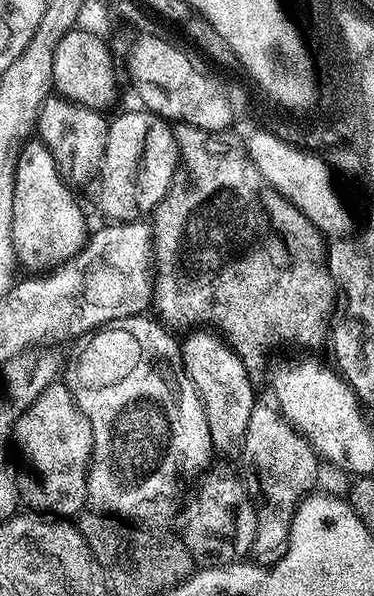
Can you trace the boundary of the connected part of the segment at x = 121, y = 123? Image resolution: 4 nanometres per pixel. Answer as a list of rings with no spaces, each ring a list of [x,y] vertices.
[[[139,111],[111,117],[108,141],[102,149],[104,169],[100,172],[100,206],[112,222],[139,221],[155,212],[180,163],[173,125],[153,112]]]

